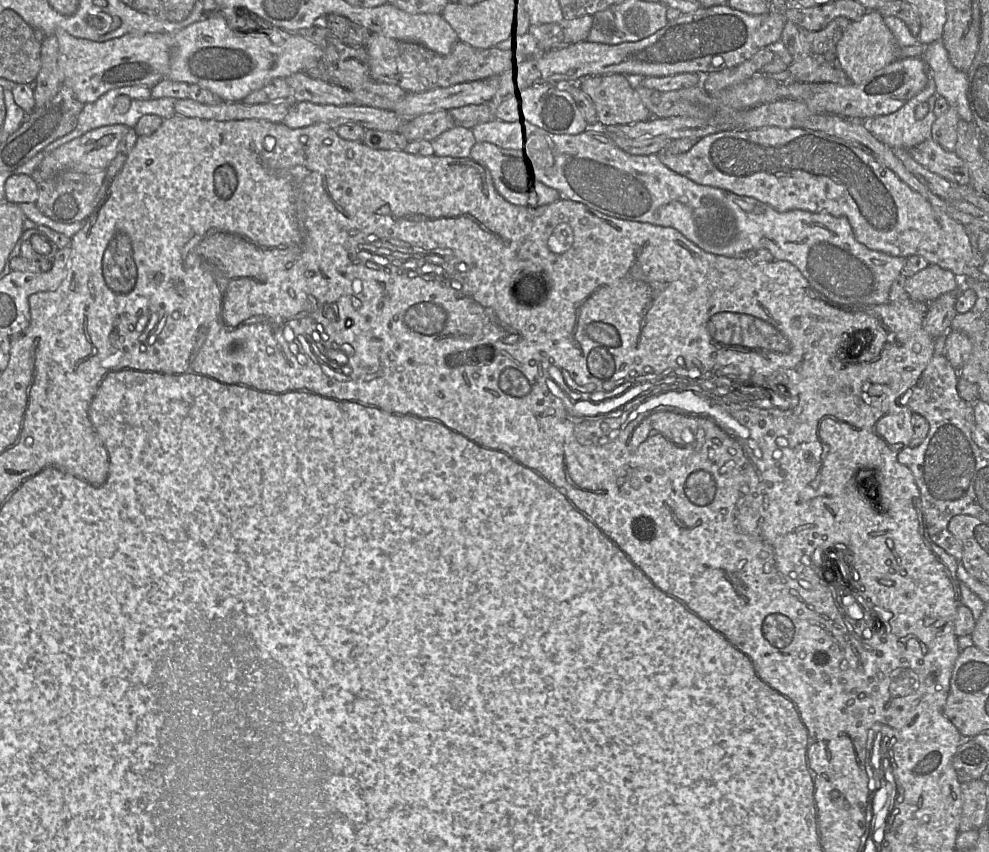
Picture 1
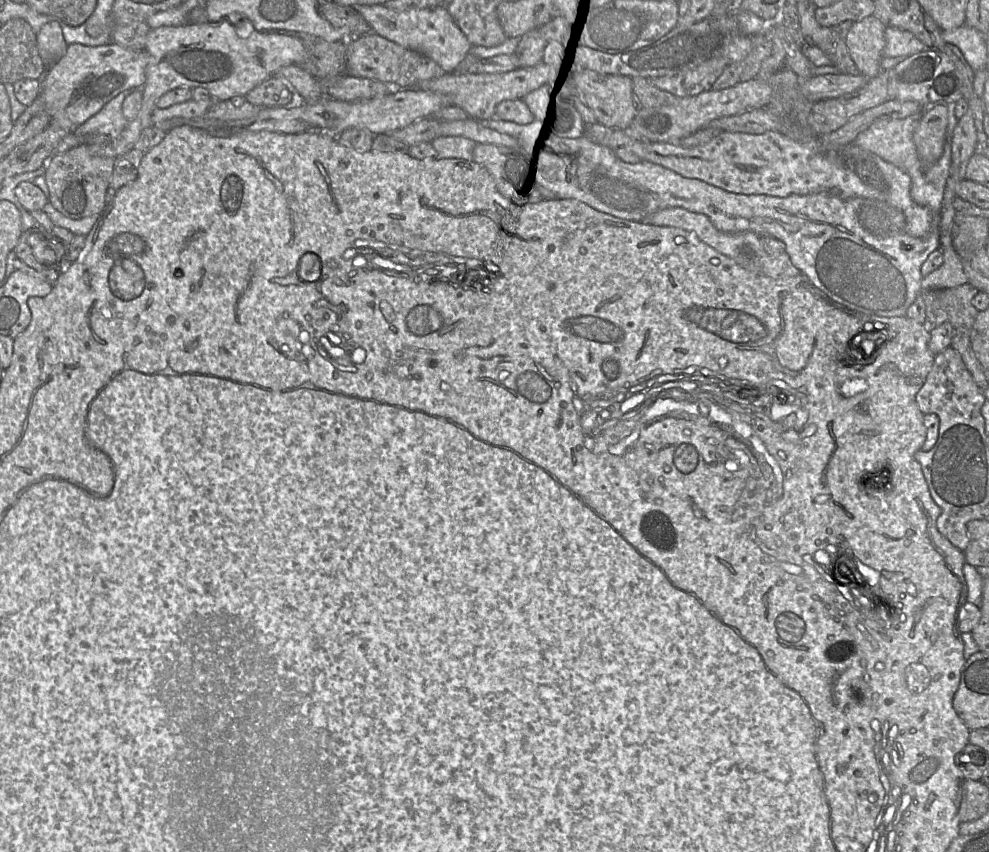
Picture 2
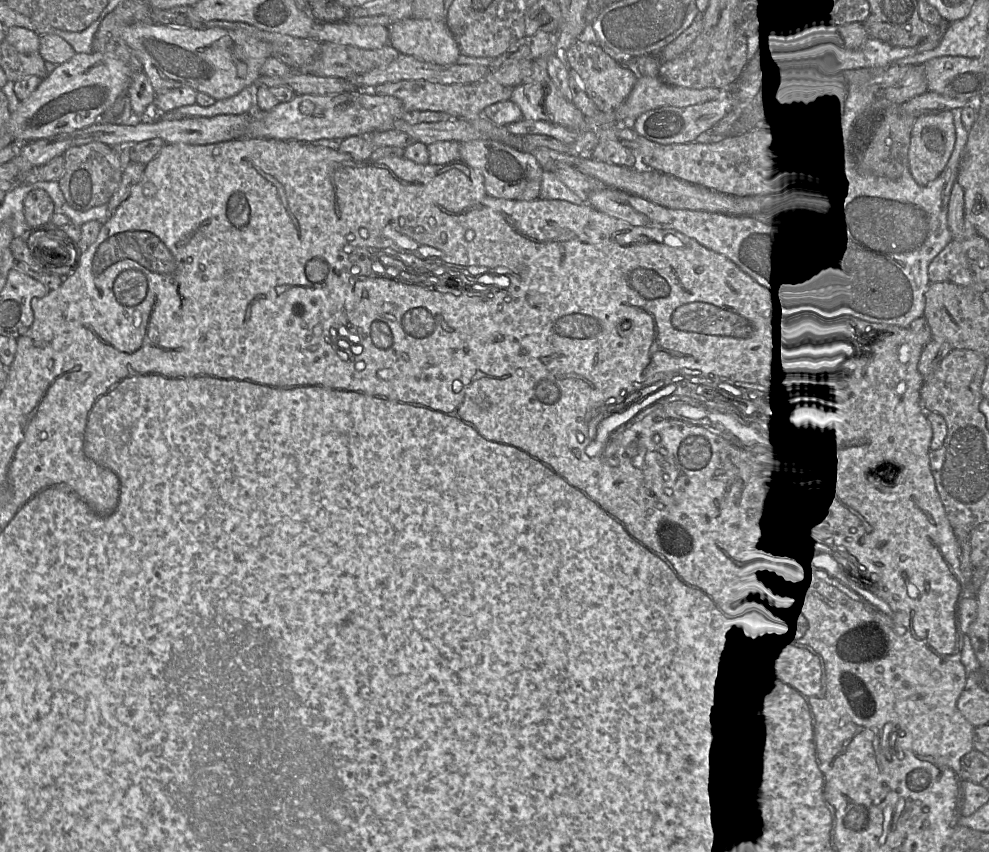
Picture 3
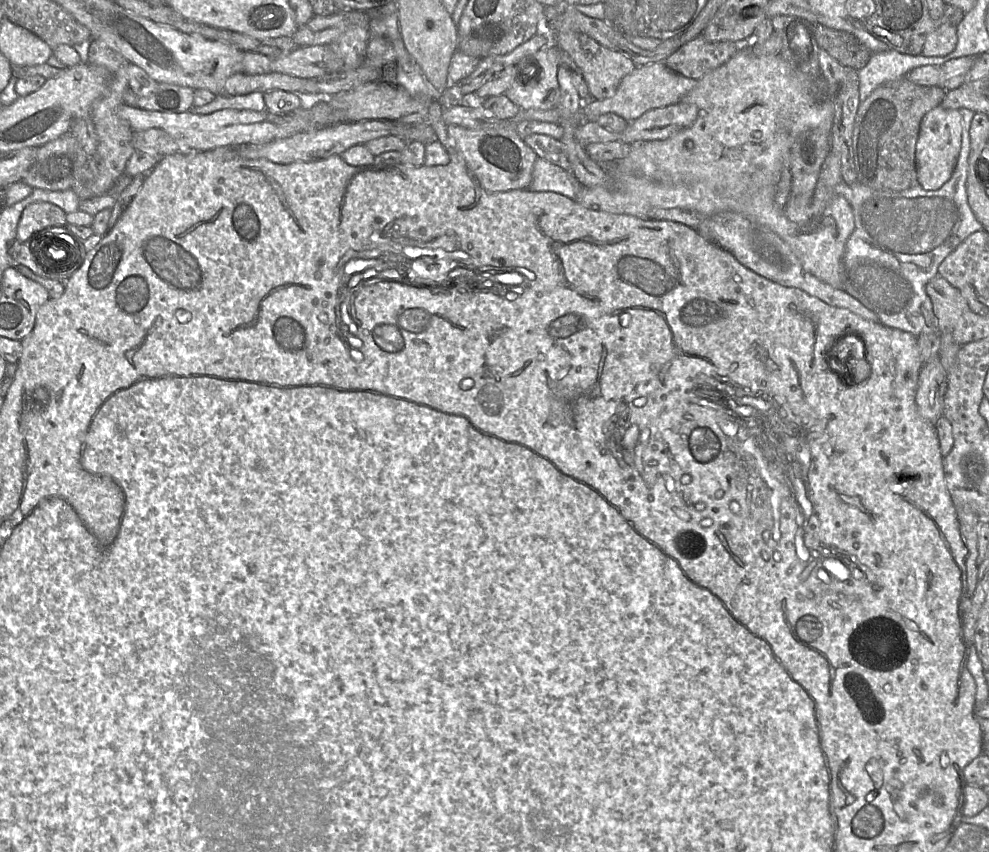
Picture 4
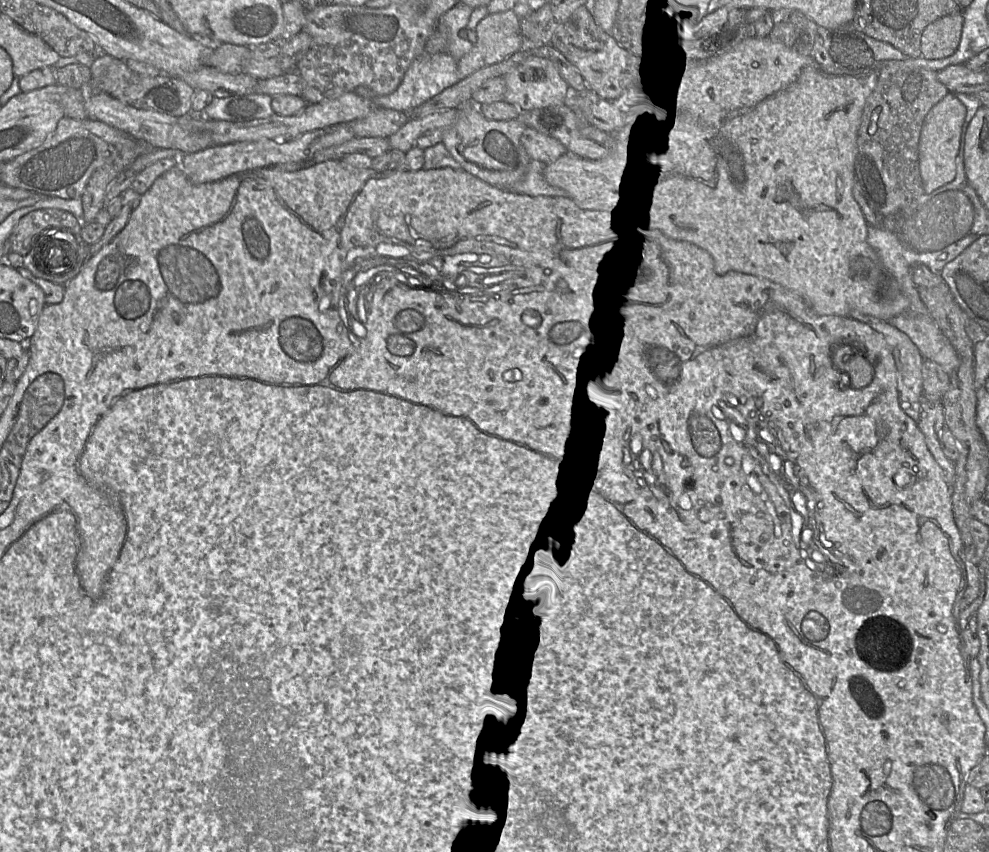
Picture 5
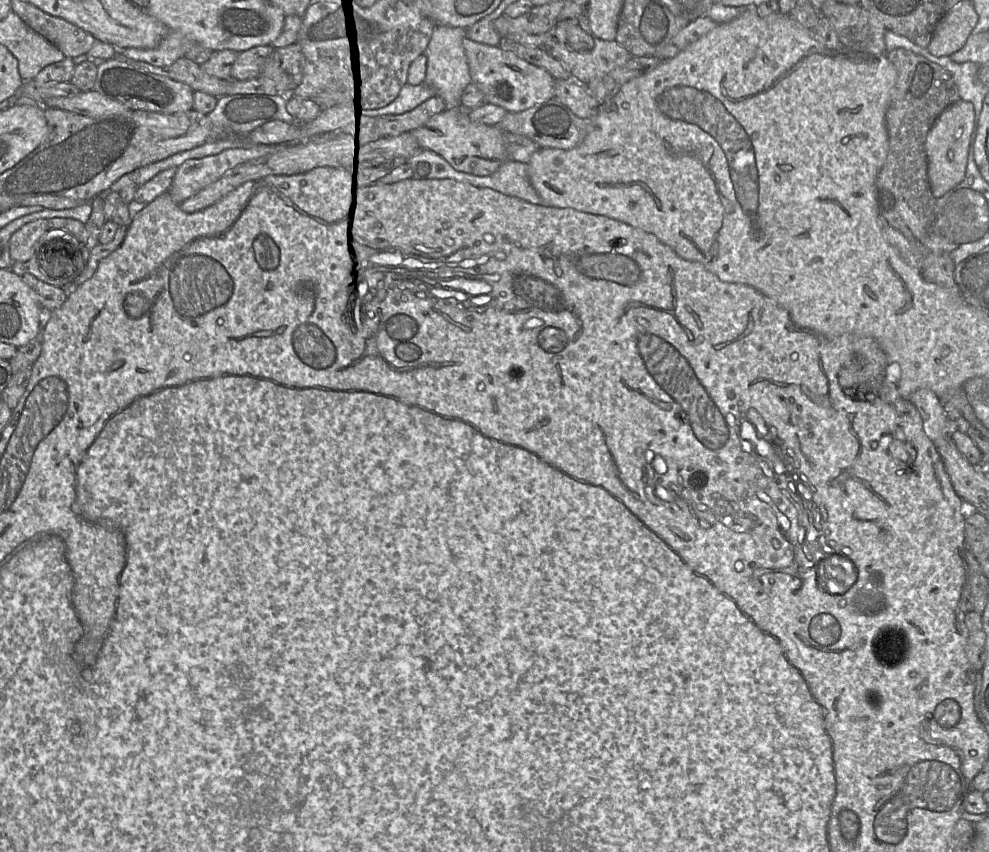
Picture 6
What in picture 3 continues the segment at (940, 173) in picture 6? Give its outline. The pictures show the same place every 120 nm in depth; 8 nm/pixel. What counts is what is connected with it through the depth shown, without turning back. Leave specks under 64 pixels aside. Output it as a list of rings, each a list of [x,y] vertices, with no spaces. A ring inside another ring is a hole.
[[[952,111],[926,114],[916,118],[909,147],[909,169],[918,184],[927,185],[935,180],[947,165],[956,141]]]

